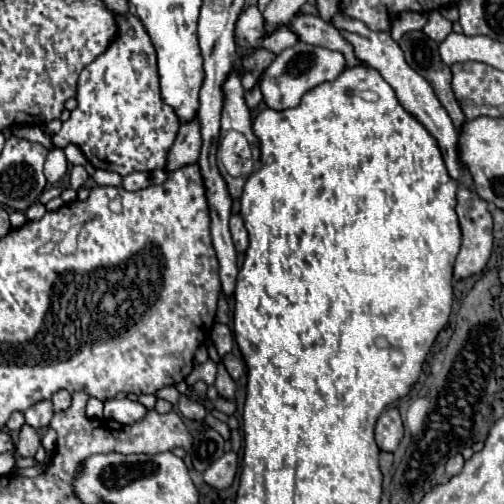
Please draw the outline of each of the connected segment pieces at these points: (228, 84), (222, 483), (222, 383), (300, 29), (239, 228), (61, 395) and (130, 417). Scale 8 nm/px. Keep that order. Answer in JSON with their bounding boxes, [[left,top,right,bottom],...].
[[222,60,260,158],[204,452,238,488],[214,362,236,398],[290,14,358,66],[230,216,248,252],[50,390,70,412],[104,398,146,424]]

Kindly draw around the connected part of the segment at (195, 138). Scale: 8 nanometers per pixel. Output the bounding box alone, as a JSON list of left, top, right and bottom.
[166,118,202,172]

